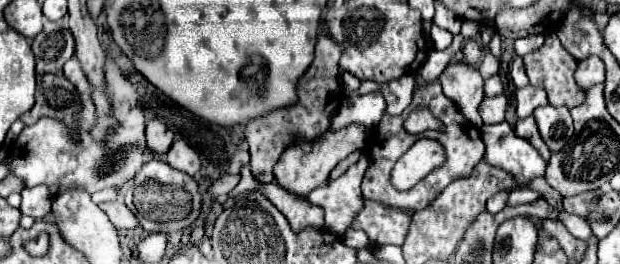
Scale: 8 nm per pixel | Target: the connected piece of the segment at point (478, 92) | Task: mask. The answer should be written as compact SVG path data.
M452 63L442 71L438 81L442 83L444 95L456 103L464 117L480 127L482 119L478 115L478 105L484 99L482 75L466 63Z

